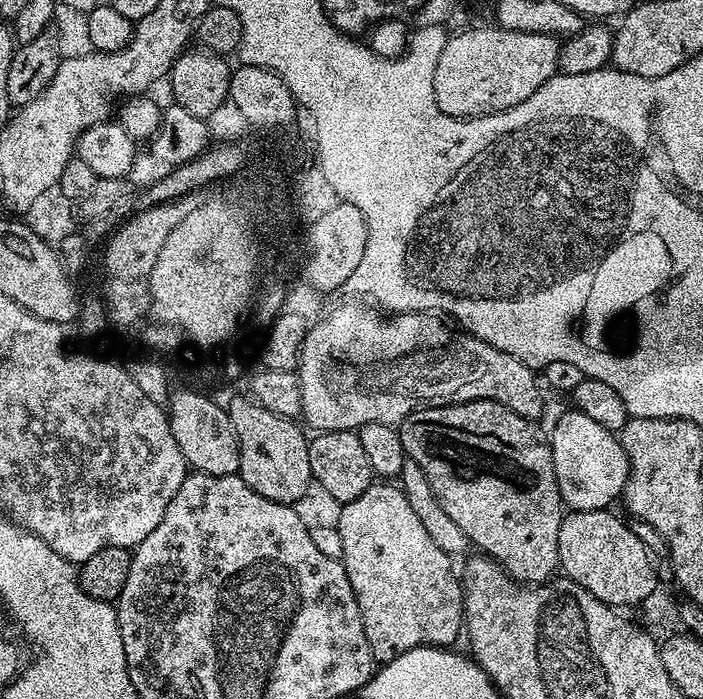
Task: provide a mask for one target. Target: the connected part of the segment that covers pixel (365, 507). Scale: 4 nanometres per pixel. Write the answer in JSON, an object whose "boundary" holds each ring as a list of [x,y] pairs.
{"boundary":[[[373,482],[369,488],[362,494],[358,494],[358,498],[354,498],[346,505],[339,509],[340,517],[334,520],[334,526],[338,530],[338,534],[342,534],[342,554],[343,566],[346,574],[350,578],[350,586],[356,595],[358,602],[358,610],[362,614],[362,626],[366,634],[366,642],[370,642],[370,654],[373,661],[377,665],[388,664],[392,659],[398,658],[400,654],[410,651],[412,648],[428,645],[432,648],[447,649],[452,646],[456,640],[456,635],[461,635],[462,625],[464,623],[464,590],[462,587],[461,577],[452,569],[454,564],[453,557],[447,552],[438,550],[438,542],[434,542],[434,538],[430,538],[430,534],[426,534],[426,526],[422,526],[422,522],[418,519],[418,514],[414,514],[414,510],[410,506],[410,502],[406,502],[406,494],[392,482]]]}

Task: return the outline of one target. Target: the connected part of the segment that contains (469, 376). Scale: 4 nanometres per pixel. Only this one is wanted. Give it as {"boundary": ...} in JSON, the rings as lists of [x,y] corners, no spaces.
{"boundary":[[[356,303],[360,304],[338,305],[317,324],[313,323],[304,336],[298,375],[302,390],[302,420],[309,429],[316,428],[312,430],[317,433],[351,432],[370,422],[396,426],[420,408],[441,408],[471,400],[496,400],[514,410],[514,414],[522,414],[522,418],[541,419],[544,412],[541,381],[537,373],[518,362],[518,358],[482,342],[482,338],[470,335],[431,312],[381,314],[367,303]]]}

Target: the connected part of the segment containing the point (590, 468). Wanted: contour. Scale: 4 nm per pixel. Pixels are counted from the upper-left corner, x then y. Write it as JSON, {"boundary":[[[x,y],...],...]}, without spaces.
{"boundary":[[[569,410],[557,418],[552,436],[550,432],[550,443],[560,497],[571,511],[607,509],[611,500],[619,501],[623,497],[628,481],[628,459],[617,433],[598,426],[598,422],[586,418],[586,414]]]}

